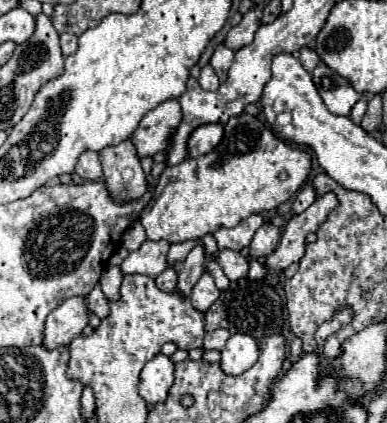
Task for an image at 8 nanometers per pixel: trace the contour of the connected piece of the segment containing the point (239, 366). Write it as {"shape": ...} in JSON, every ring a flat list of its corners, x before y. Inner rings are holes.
{"shape":[[233,334,221,350,221,368,227,374,243,374,259,358,257,340,249,334]]}

